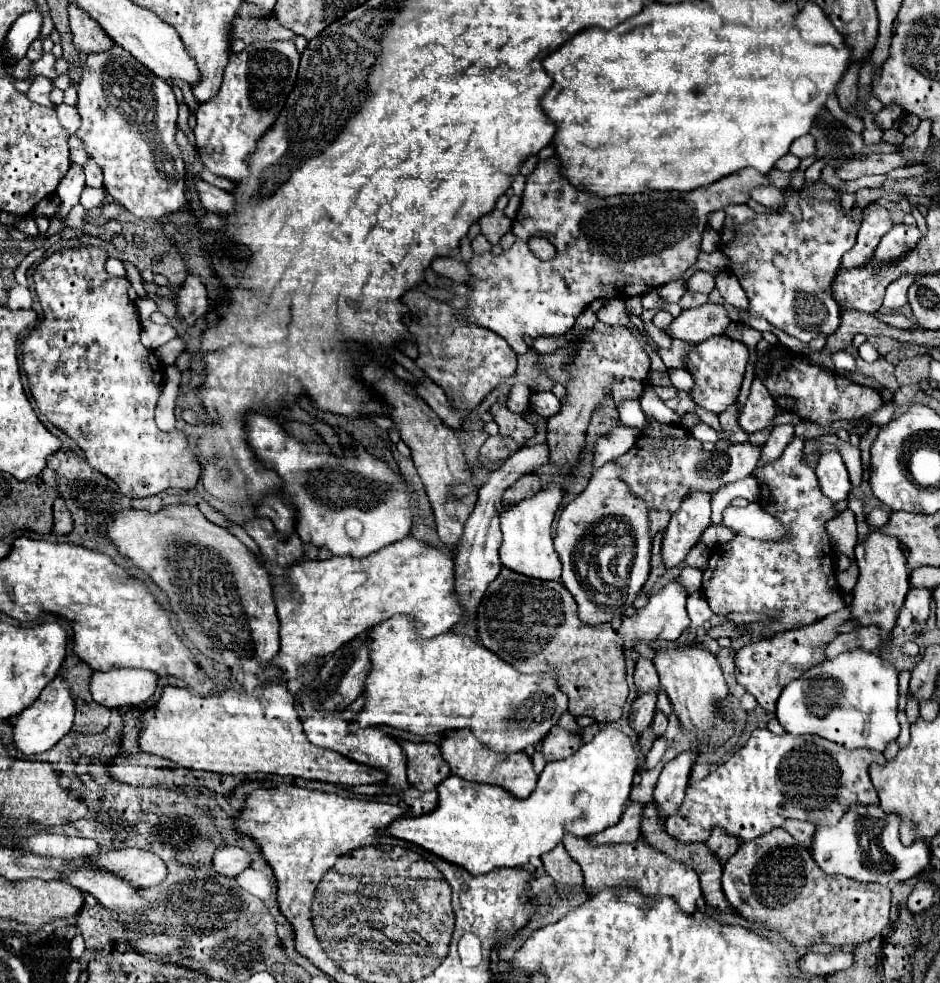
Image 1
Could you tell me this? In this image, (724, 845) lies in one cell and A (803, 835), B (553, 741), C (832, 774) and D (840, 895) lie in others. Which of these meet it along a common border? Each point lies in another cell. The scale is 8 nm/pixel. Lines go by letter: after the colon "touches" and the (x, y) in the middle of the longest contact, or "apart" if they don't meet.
A: apart
B: apart
C: touches (725, 832)
D: touches (732, 854)

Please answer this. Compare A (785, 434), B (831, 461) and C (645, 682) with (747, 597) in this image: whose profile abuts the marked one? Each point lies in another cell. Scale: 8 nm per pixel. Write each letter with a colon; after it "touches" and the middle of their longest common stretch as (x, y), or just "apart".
A: touches (778, 458)
B: touches (820, 488)
C: apart

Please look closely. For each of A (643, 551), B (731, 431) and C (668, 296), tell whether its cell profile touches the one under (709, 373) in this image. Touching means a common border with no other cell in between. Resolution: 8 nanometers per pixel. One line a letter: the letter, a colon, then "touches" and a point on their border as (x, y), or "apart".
A: apart
B: touches (726, 408)
C: apart

